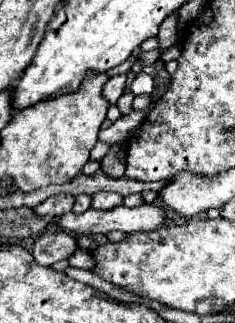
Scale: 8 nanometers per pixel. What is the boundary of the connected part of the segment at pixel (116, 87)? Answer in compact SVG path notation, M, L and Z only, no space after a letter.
M126 75L110 77L108 83L104 85L102 97L104 97L110 105L116 105L116 101L118 101L118 97L124 93L124 89L126 89Z

